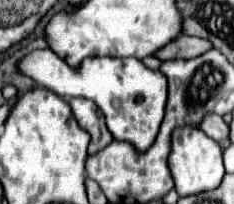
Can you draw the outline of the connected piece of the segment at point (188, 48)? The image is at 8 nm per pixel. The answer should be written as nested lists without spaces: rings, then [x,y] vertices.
[[[181,34],[173,44],[167,44],[165,48],[161,48],[161,52],[157,52],[157,58],[161,58],[161,60],[197,58],[211,48],[213,48],[213,44],[209,44],[209,40],[205,40],[205,38]]]

